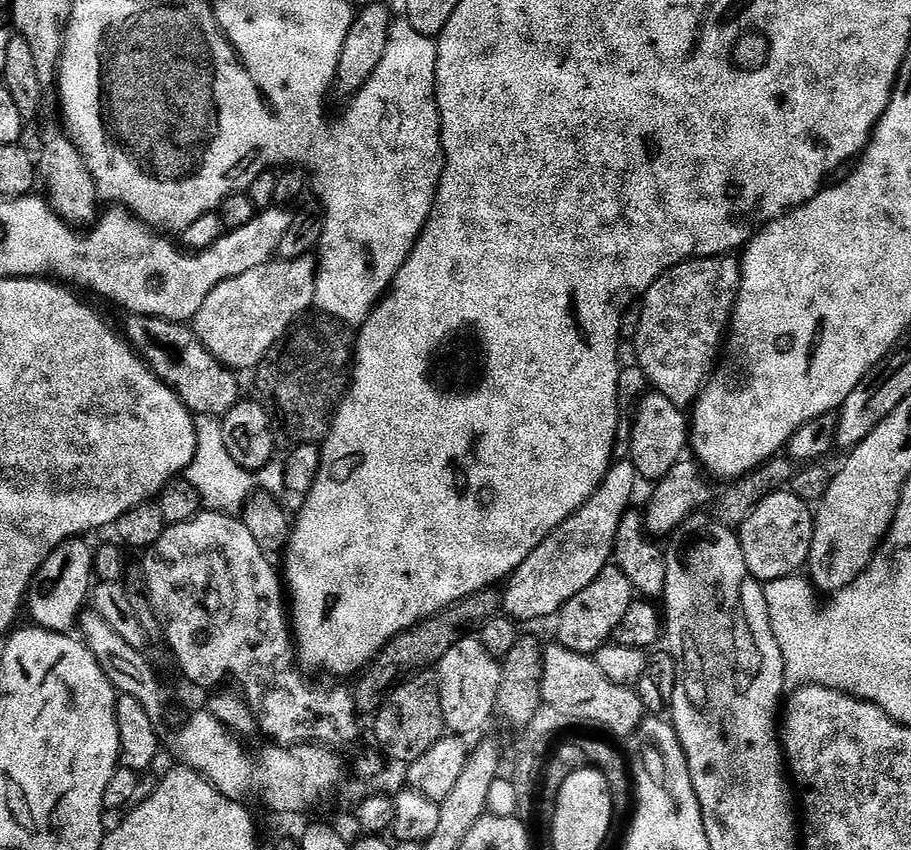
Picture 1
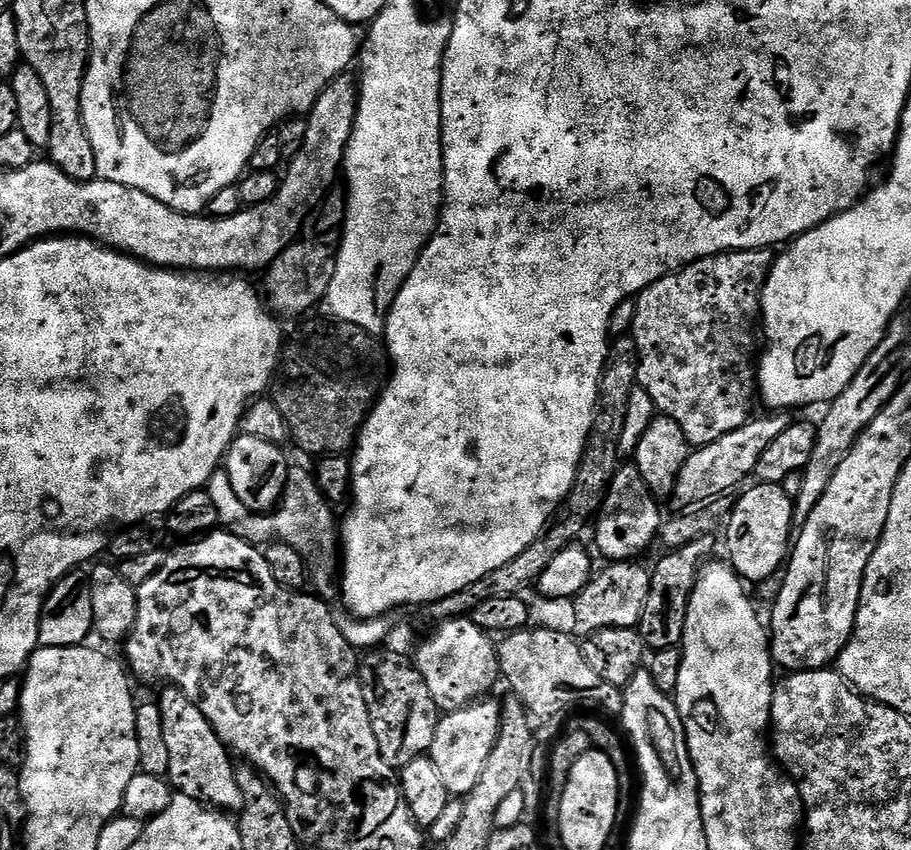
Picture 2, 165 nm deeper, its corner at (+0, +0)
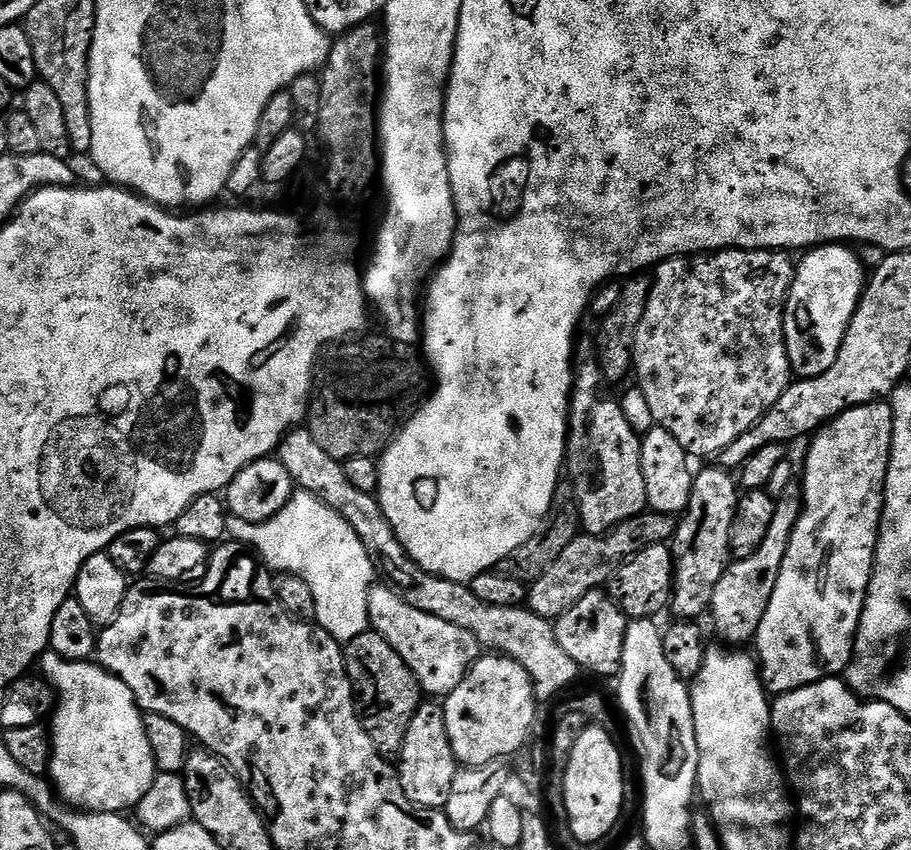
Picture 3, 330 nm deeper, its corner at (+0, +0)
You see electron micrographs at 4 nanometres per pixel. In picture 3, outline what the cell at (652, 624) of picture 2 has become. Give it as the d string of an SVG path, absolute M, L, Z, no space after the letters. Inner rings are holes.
M713 466L701 472L699 469L693 475L688 511L679 517L676 534L670 541L672 561L676 567L670 612L676 620L699 621L700 615L711 609L714 590L733 559L731 528L741 495L737 477L727 468Z

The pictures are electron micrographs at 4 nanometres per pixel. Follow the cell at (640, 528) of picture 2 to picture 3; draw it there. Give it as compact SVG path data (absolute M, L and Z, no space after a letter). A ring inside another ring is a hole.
M591 339L577 343L574 364L566 470L574 480L581 529L587 535L603 536L648 508L646 478L642 478L642 438L626 421L621 403L610 400L600 390L604 379Z

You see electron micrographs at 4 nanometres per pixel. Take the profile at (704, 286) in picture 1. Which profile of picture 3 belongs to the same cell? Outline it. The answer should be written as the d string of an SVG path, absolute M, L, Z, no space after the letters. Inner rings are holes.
M729 248L723 252L710 252L694 256L675 256L673 260L663 260L654 269L652 289L646 302L646 314L642 314L642 326L638 326L638 338L634 342L634 380L638 389L646 396L647 405L653 414L653 422L657 428L670 430L674 438L678 438L681 446L688 451L689 457L719 457L730 442L742 438L746 430L750 430L765 414L786 394L794 379L792 363L786 350L784 337L784 308L788 305L788 295L796 277L796 264L789 253L784 250L741 250Z

